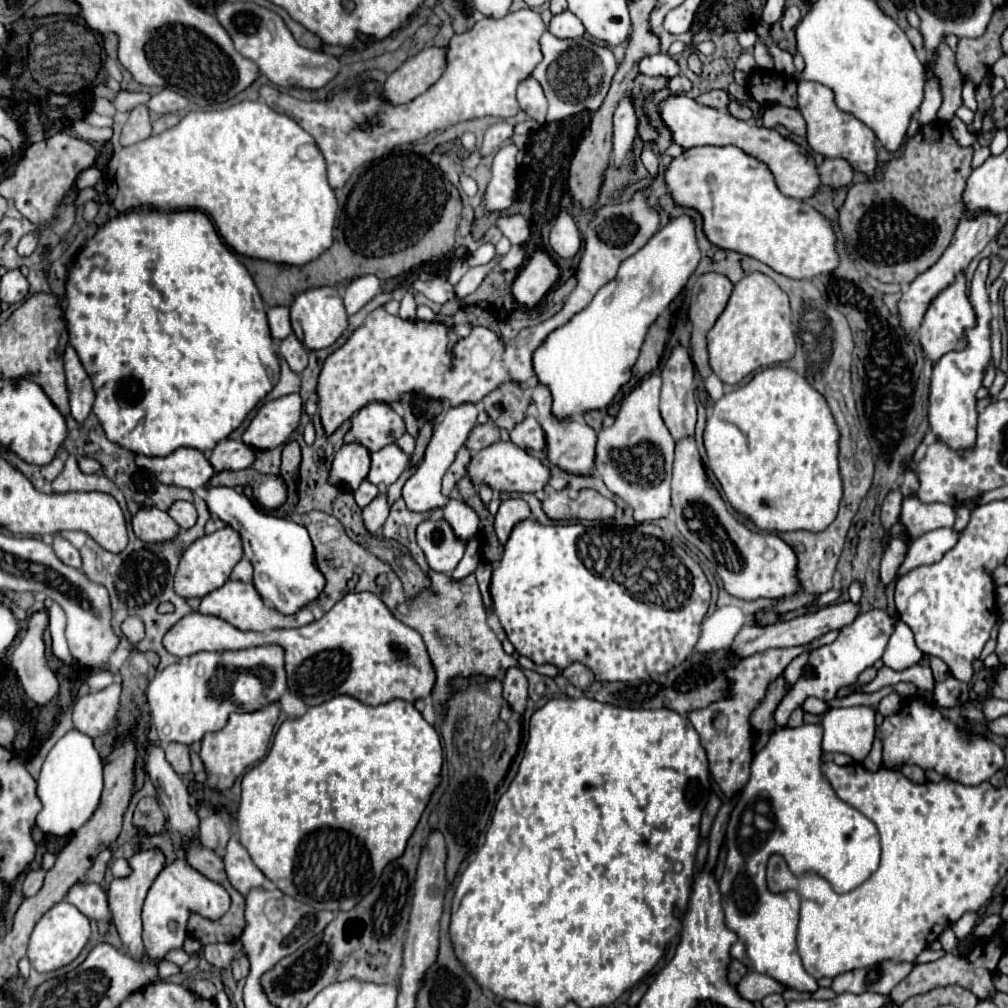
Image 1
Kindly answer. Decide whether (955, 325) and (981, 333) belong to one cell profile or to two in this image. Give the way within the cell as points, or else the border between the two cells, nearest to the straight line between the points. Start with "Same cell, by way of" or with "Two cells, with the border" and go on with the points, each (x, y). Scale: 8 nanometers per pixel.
Two cells, with the border (932, 362), (939, 360), (940, 356), (949, 351), (964, 348), (965, 329), (971, 328), (975, 324), (975, 312), (968, 302), (967, 295)

